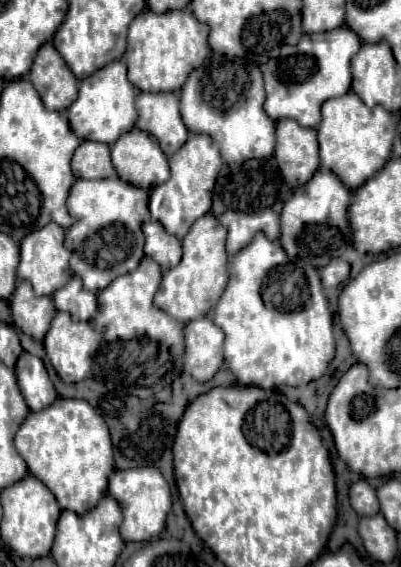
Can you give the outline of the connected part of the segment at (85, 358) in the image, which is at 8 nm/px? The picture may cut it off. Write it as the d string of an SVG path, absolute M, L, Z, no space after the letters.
M57 313L55 319L51 321L51 329L45 335L45 351L47 351L47 357L53 365L53 369L57 371L57 375L65 383L77 383L89 375L93 355L99 347L99 341L101 341L99 333L91 327L91 323L73 321L69 313Z

